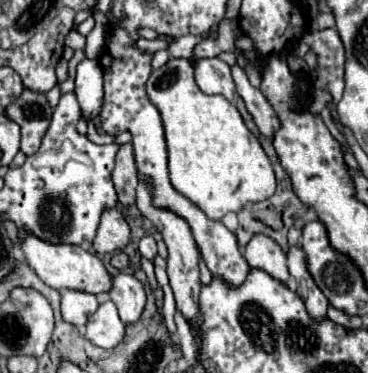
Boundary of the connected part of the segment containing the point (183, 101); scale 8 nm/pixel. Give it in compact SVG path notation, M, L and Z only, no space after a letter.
M170 58L168 64L152 70L146 92L162 118L170 184L208 218L220 220L230 210L238 212L246 202L270 198L276 190L276 178L268 156L242 122L236 106L224 96L200 92L192 78L192 64L188 58Z

